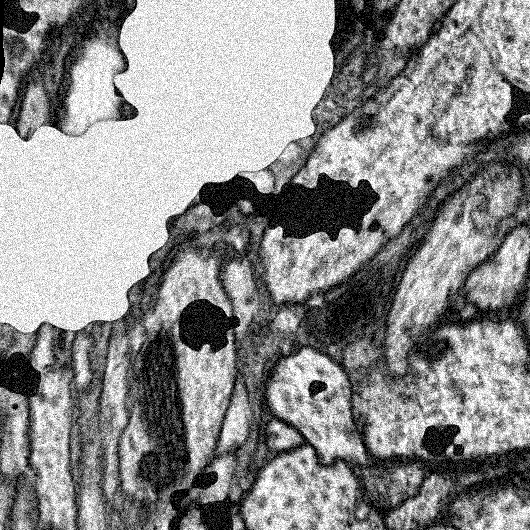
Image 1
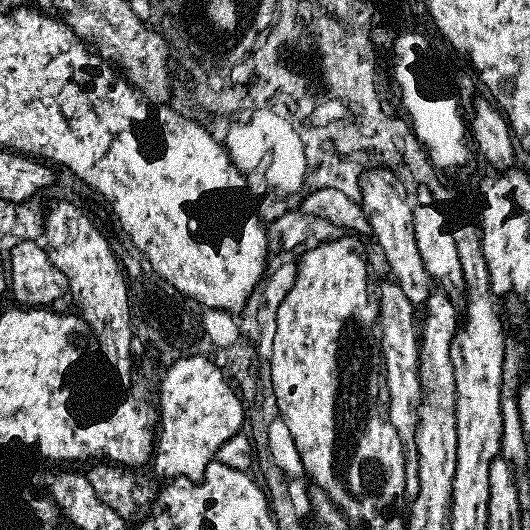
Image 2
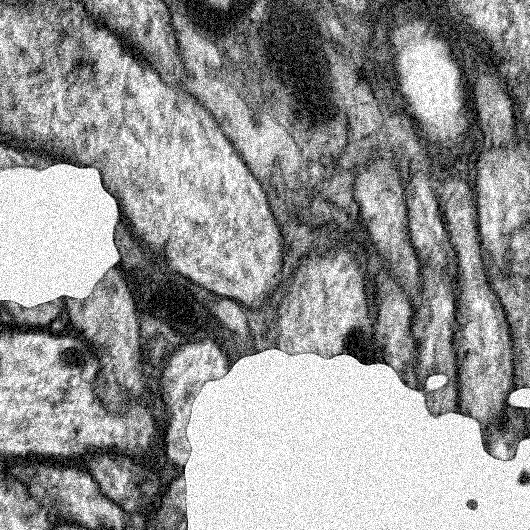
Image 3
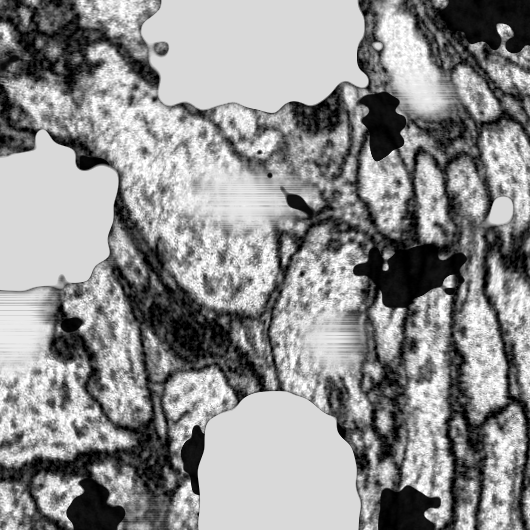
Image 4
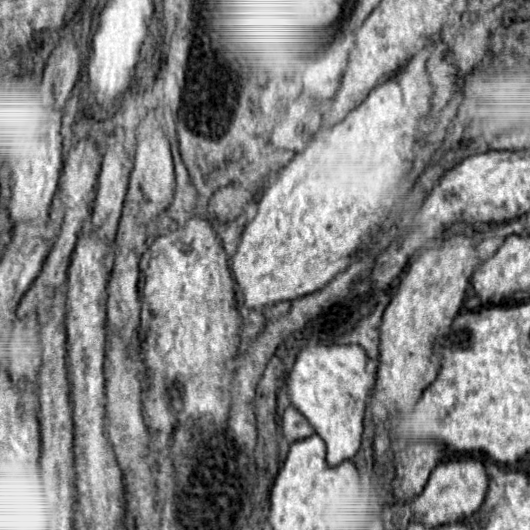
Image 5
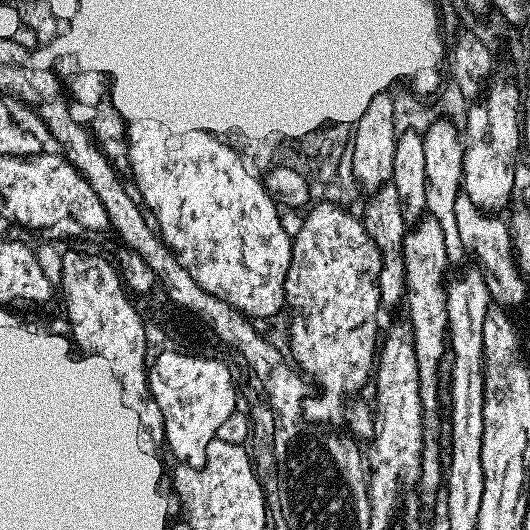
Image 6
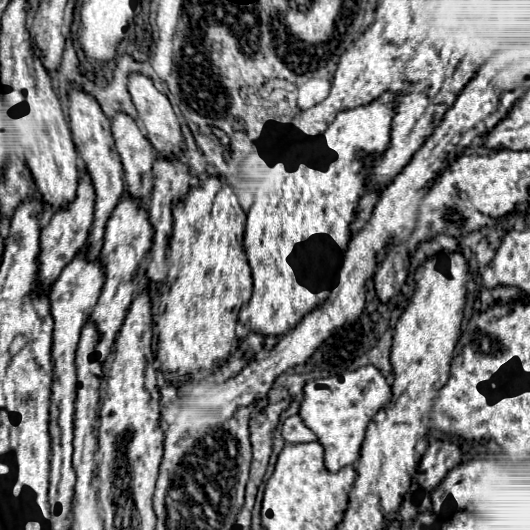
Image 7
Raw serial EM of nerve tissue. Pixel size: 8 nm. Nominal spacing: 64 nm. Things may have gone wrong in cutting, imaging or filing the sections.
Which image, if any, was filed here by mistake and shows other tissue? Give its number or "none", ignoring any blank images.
none

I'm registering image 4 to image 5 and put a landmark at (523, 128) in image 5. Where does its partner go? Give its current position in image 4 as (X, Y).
(7, 127)

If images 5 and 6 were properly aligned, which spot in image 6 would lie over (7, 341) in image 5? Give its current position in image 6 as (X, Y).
(512, 351)

